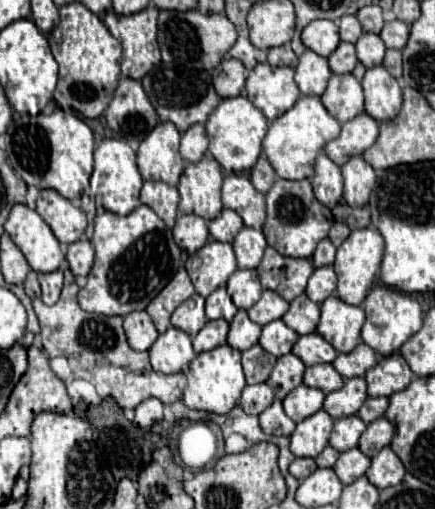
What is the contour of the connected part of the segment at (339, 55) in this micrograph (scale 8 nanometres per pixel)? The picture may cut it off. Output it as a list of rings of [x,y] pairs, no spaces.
[[[340,42],[340,46],[328,56],[328,62],[330,62],[330,70],[336,72],[336,74],[352,72],[356,62],[358,62],[356,52],[354,52],[354,44]]]

